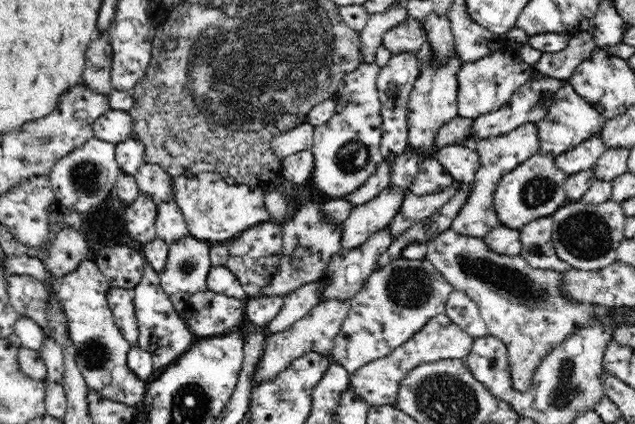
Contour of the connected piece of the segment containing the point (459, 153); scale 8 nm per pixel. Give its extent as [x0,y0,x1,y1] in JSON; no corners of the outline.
[435,145,480,183]

